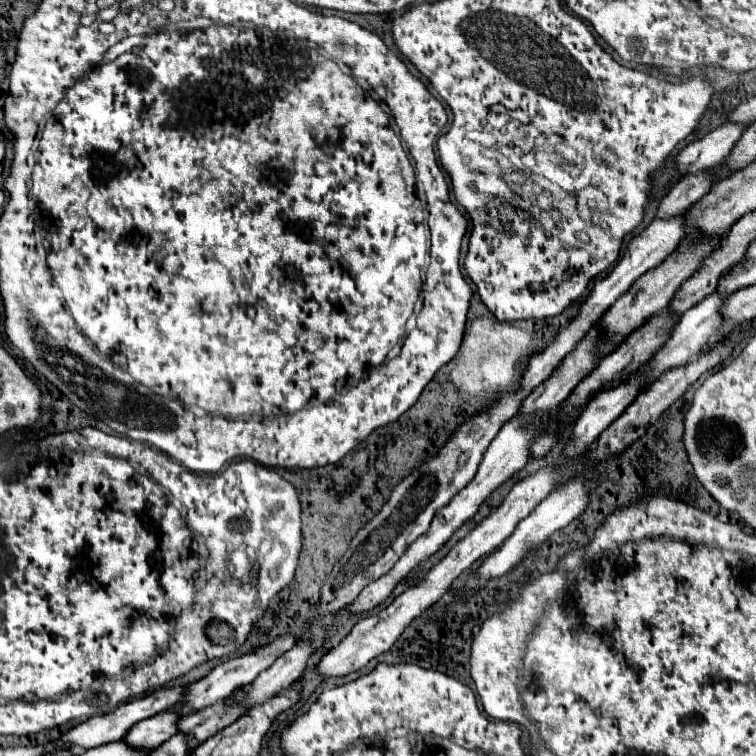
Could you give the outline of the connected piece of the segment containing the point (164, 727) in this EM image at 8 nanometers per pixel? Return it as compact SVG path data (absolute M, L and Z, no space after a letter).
M171 709L157 713L151 719L143 719L137 725L133 725L129 729L125 741L135 747L157 749L161 743L165 743L169 737L173 737L177 733L175 721L179 721L179 719L181 717L175 717L175 713L171 713Z

